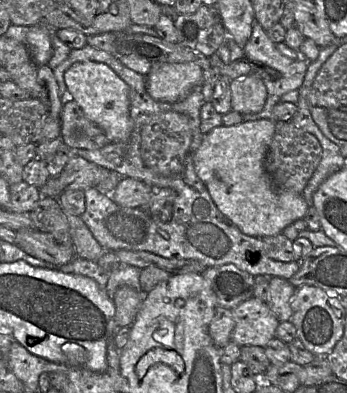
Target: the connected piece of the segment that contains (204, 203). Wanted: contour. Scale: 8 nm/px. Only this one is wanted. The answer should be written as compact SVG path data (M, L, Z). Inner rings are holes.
M86 45L81 49L72 49L68 58L64 60L59 66L53 69L53 74L61 95L63 95L67 101L71 100L71 97L66 87L64 74L66 70L70 68L74 63L84 61L95 61L108 65L129 86L130 117L133 121L133 130L129 140L126 142L109 143L97 150L71 150L72 154L82 157L86 161L96 164L97 166L106 168L109 171L114 171L122 177L138 179L151 187L172 188L176 192L176 198L172 203L172 218L168 222L162 222L160 218L155 218L148 214L144 208L124 208L119 206L112 200L111 195L101 194L98 190L96 190L96 188L88 188L84 190L86 208L80 218L87 226L95 240L107 251L146 251L168 259L192 259L198 261L205 267L221 266L231 263L236 265L239 269L248 272L254 277L257 275L266 275L272 277L277 276L289 280L299 270L300 262L282 262L270 258L266 252L265 244L262 238L246 235L241 232L235 225L233 225L217 208L206 186L196 174L193 164L194 154L200 147L204 137L204 134L200 130L200 109L205 102L203 98L203 88L205 86L204 77L201 85L192 91L185 99L174 103L156 101L146 91L145 75L139 74L124 66L116 55ZM165 111L176 111L187 115L189 117L190 128L192 132L191 145L185 157L184 170L180 175L176 176L164 176L152 171L150 168L145 166L141 157L142 127L153 115Z

